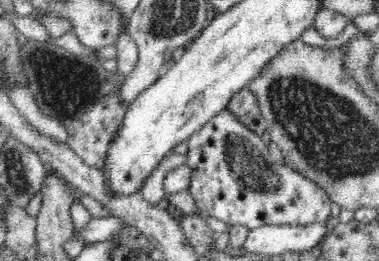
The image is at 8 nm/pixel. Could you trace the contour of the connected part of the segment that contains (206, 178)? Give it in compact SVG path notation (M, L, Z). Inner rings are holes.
M227 107L192 135L188 139L186 164L190 167L190 193L199 213L216 217L226 225L245 225L249 230L261 225L307 226L326 221L332 205L326 191L286 164L272 161L267 151L267 145L260 135L248 130Z

